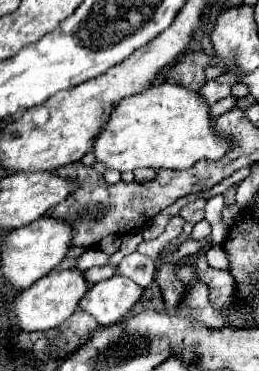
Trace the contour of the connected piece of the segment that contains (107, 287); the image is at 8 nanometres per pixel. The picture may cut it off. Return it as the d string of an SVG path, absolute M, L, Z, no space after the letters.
M112 276L102 280L82 296L82 304L78 304L84 312L90 312L100 326L108 326L118 322L132 306L140 300L142 288L132 284L130 278Z

